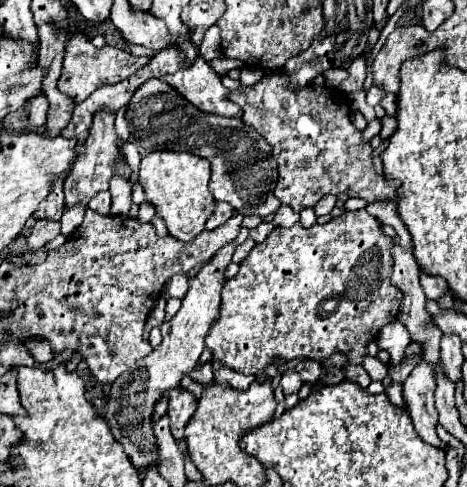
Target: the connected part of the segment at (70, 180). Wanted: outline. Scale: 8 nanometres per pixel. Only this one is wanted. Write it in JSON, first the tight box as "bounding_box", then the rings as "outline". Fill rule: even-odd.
{"bounding_box":[64,113,118,207],"outline":[[[96,113],[94,123],[90,127],[90,135],[86,139],[84,151],[74,161],[74,167],[70,175],[64,179],[64,195],[66,195],[66,207],[72,207],[74,203],[88,203],[98,191],[108,189],[108,181],[112,177],[112,163],[118,157],[116,147],[116,129],[114,129],[114,113]]]}

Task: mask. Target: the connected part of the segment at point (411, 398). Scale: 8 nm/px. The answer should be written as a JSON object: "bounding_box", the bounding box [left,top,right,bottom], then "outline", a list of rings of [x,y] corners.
{"bounding_box":[402,363,448,451],"outline":[[[420,363],[414,369],[414,375],[410,375],[410,379],[406,379],[402,387],[404,387],[404,399],[408,403],[408,413],[412,417],[416,433],[428,445],[446,451],[448,445],[442,443],[436,433],[438,411],[434,407],[434,369],[428,363]]]}

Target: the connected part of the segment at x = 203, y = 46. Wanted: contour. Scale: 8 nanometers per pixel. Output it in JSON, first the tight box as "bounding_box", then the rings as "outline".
{"bounding_box":[200,25,220,61],"outline":[[[212,25],[206,33],[204,33],[204,39],[200,43],[200,55],[210,61],[214,57],[220,55],[220,29],[216,25]]]}

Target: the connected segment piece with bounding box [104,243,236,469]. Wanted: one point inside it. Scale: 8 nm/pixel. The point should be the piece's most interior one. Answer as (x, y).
(134, 393)

